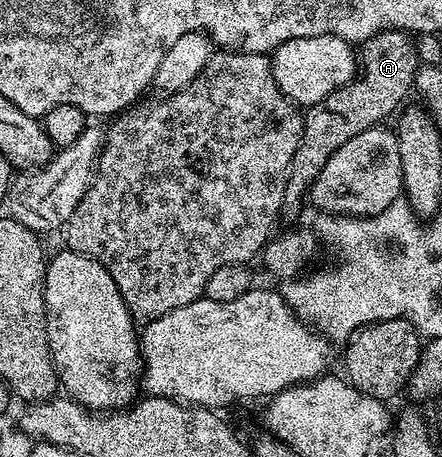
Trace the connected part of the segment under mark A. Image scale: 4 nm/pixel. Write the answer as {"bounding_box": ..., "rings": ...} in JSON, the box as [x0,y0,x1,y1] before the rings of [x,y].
{"bounding_box":[282,31,419,216],"rings":[[[381,31],[361,44],[360,73],[355,74],[354,80],[348,85],[328,93],[324,101],[312,105],[305,112],[300,145],[292,157],[282,202],[287,216],[296,214],[302,203],[304,207],[310,187],[316,177],[320,177],[320,169],[328,165],[328,157],[332,157],[332,153],[336,153],[344,141],[352,141],[356,133],[379,126],[407,102],[406,94],[414,91],[414,78],[419,66],[415,40],[405,31]]]}

